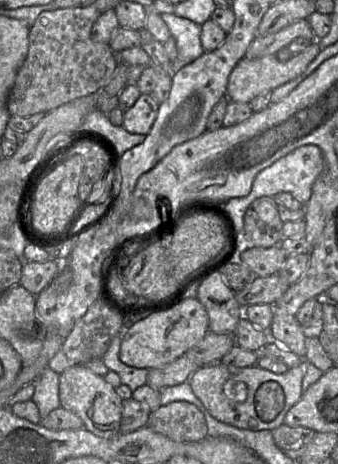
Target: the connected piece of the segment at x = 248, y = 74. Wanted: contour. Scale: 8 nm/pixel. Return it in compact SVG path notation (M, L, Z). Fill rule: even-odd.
M313 42L303 52L293 55L285 62L279 61L275 55L267 55L255 59L241 59L228 78L226 89L228 101L249 103L257 96L271 93L277 87L300 76L320 52L321 49L317 42Z

